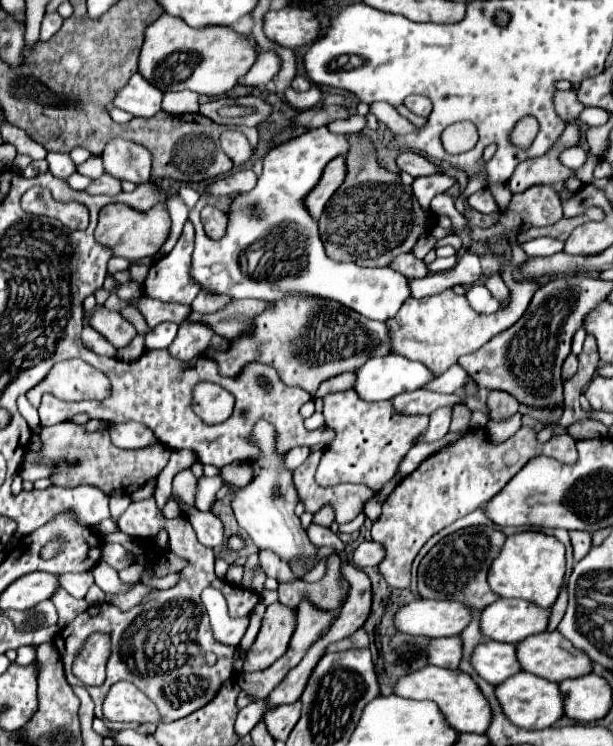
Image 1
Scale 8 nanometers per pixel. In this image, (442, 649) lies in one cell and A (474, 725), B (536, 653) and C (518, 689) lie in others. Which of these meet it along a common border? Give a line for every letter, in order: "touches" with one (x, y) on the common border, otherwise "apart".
A: touches (443, 667)
B: apart
C: apart

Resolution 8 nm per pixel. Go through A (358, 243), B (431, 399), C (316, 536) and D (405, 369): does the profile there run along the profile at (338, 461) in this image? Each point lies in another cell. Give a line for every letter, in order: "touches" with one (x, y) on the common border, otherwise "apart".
A: apart
B: touches (405, 414)
C: apart
D: touches (367, 400)

